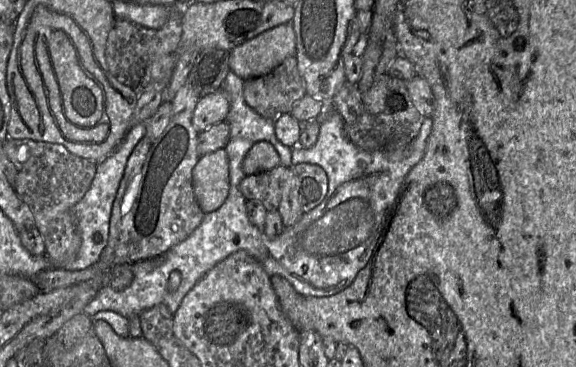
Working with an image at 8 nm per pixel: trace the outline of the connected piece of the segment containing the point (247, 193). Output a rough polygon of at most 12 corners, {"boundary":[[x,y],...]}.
{"boundary":[[282,164],[246,175],[239,190],[247,200],[259,200],[277,210]]}

